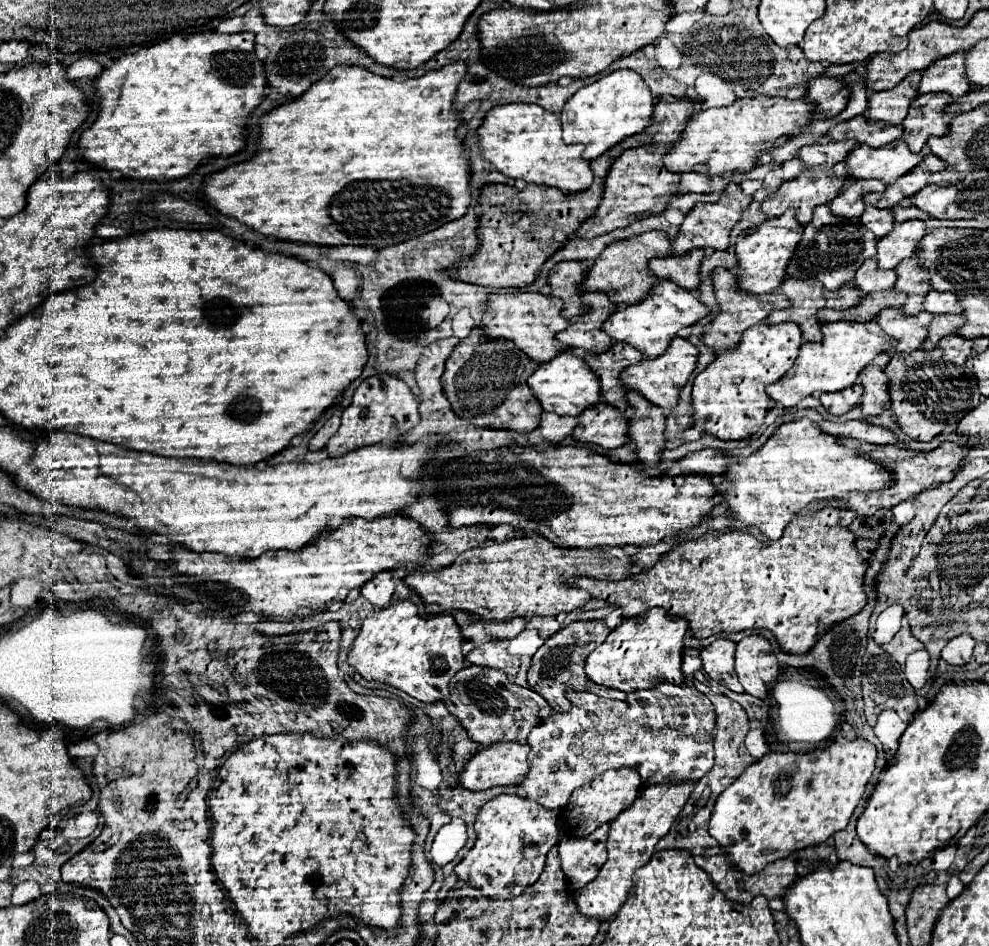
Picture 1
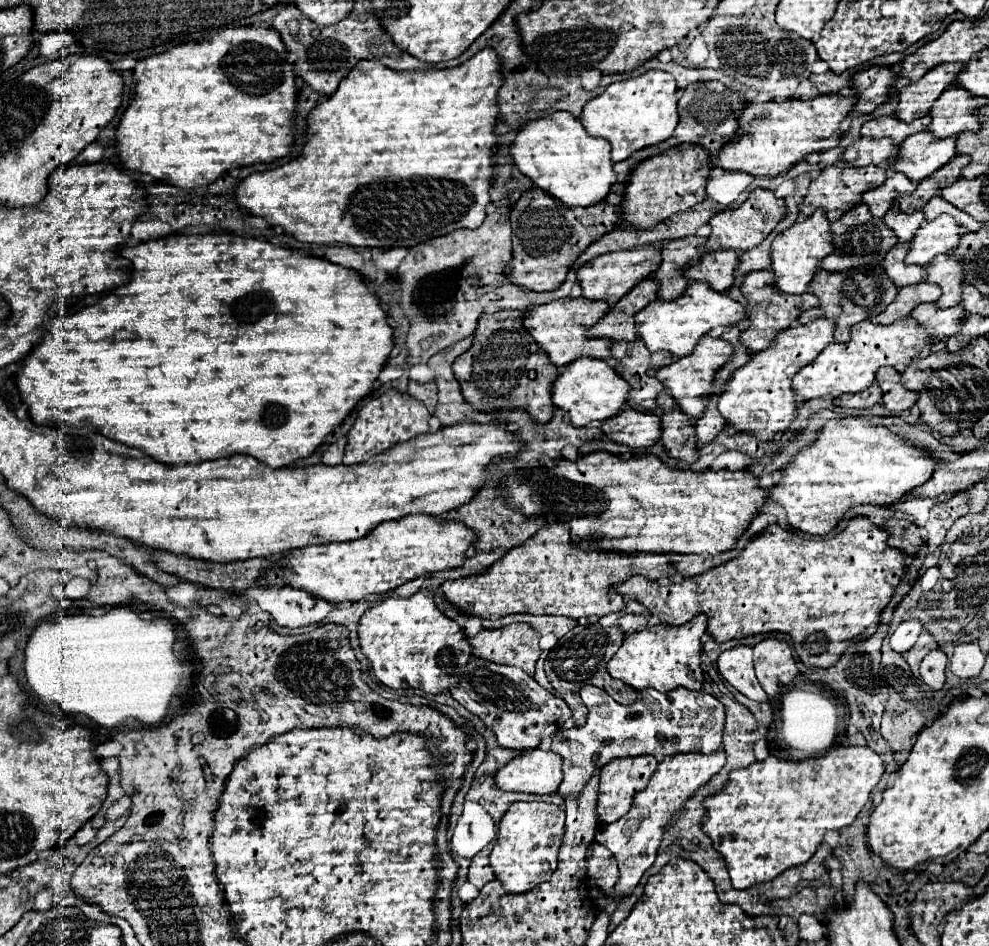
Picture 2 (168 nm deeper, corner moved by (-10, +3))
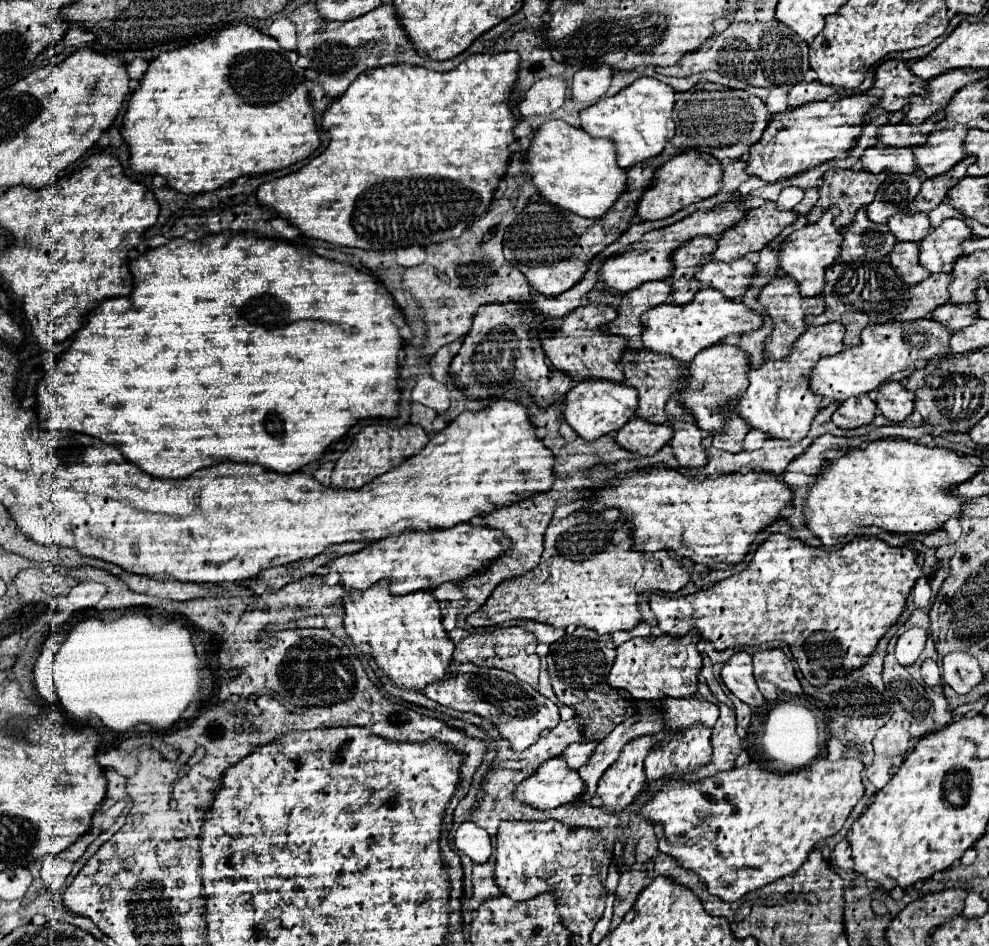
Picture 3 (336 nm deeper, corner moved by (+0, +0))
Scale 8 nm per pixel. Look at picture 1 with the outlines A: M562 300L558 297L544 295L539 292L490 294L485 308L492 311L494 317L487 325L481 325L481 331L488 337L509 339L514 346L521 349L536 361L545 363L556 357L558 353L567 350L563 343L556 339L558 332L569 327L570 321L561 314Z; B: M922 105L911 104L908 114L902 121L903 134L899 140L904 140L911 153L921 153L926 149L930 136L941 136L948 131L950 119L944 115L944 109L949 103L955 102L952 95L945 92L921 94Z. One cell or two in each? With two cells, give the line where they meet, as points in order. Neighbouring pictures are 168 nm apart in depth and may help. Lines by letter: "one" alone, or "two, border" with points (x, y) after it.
A: one
B: one

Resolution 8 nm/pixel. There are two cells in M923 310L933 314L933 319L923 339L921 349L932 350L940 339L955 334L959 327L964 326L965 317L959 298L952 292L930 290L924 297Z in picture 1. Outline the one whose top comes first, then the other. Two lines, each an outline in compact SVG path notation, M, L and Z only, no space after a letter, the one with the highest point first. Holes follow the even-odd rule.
M930 290L924 297L923 310L930 314L963 314L959 298L948 291Z
M933 314L933 319L927 330L927 337L923 339L921 349L932 350L940 339L955 334L959 327L964 326L963 314Z

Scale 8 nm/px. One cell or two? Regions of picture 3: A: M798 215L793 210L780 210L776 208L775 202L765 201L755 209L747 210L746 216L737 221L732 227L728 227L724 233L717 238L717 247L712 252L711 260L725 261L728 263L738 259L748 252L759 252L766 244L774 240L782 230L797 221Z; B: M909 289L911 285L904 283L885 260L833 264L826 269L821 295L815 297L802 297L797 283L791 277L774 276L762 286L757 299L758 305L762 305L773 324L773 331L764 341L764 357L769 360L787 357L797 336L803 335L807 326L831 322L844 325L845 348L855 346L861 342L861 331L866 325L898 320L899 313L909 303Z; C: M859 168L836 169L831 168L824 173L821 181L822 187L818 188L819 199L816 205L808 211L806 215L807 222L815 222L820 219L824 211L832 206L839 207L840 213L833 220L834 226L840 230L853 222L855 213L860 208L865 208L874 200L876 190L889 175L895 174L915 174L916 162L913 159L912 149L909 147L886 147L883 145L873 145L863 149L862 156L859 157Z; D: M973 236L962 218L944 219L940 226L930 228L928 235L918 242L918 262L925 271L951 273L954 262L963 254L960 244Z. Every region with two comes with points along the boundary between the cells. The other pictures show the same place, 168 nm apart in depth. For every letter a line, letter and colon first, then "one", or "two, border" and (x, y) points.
A: one
B: two, border (821, 295), (824, 309), (820, 313), (807, 315), (803, 319), (807, 325)
C: two, border (859, 168), (875, 173), (885, 172), (888, 175)
D: one

